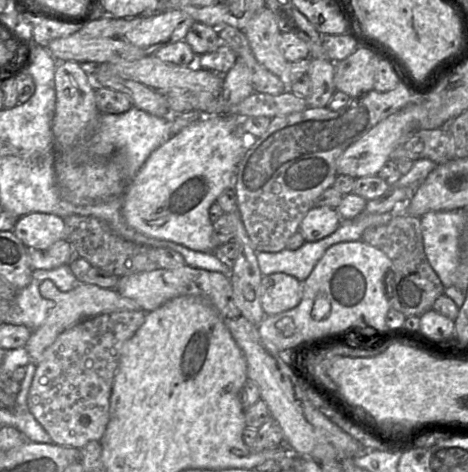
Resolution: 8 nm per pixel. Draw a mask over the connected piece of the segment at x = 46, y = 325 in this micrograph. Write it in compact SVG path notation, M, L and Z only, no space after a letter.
M44 280L39 285L39 292L43 298L53 300L56 305L42 325L32 331L25 345L31 362L34 363L38 363L41 360L43 352L54 343L61 333L78 322L110 312L140 310L140 306L136 301L122 296L116 289L101 288L93 284L80 283L76 288L70 291L61 292L52 281Z

